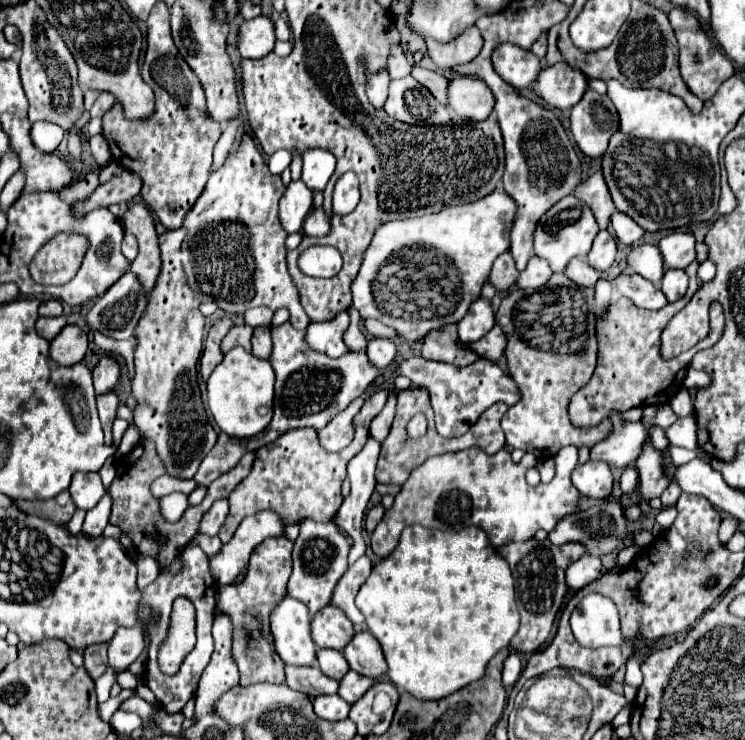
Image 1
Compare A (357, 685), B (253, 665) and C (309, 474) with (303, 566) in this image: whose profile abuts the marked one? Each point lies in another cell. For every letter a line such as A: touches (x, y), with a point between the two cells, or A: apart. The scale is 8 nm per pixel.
A: apart
B: touches (292, 567)
C: touches (315, 521)

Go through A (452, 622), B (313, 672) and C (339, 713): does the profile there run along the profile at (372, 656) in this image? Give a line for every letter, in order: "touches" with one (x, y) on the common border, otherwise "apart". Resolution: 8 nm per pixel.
A: touches (380, 648)
B: apart
C: apart

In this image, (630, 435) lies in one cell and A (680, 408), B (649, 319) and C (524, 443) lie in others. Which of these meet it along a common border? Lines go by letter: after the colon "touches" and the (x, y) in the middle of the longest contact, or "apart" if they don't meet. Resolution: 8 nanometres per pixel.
A: apart
B: touches (612, 412)
C: touches (606, 436)

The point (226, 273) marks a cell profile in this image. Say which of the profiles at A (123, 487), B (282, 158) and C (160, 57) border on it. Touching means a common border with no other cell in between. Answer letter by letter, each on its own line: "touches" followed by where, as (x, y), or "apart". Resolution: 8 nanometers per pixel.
A: touches (156, 451)
B: touches (268, 169)
C: touches (192, 204)

